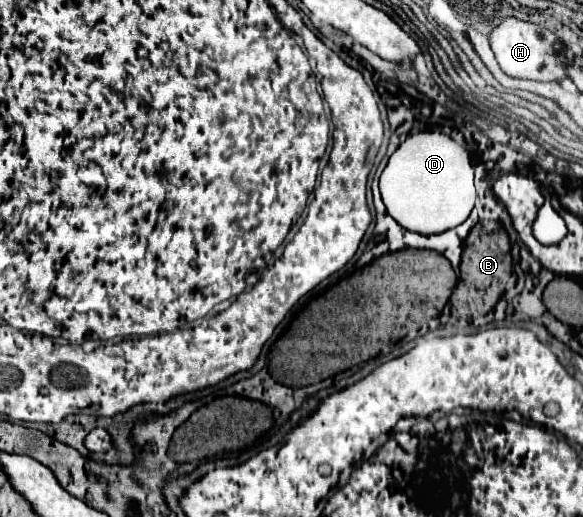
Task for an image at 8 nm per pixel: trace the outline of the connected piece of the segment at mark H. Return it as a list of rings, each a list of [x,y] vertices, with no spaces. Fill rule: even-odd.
[[[507,16],[499,26],[491,30],[489,40],[491,40],[491,50],[495,52],[495,58],[505,74],[515,78],[541,80],[541,82],[553,82],[557,78],[565,78],[563,72],[565,56],[561,50],[561,40],[551,30]]]

